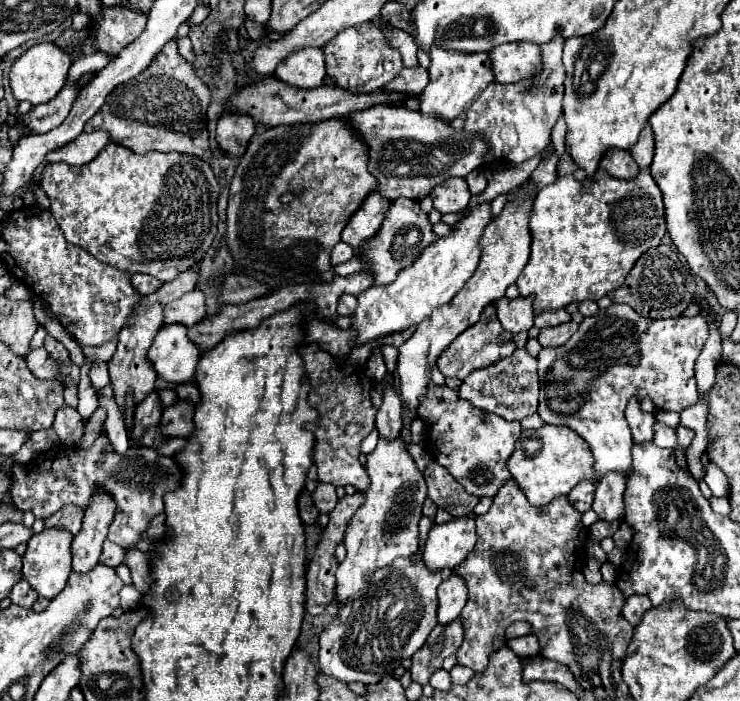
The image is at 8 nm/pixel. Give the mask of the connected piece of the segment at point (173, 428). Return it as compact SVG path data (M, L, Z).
M177 401L171 407L163 409L161 427L167 437L189 437L195 431L195 405L189 401Z

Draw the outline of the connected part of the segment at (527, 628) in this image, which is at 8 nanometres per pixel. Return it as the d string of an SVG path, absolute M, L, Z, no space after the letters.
M517 621L513 625L507 627L507 639L515 639L515 637L523 637L523 635L529 635L531 633L531 625L527 621Z

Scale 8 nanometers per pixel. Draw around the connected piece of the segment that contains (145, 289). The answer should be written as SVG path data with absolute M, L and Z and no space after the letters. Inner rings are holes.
M135 273L135 275L131 275L131 285L135 287L135 291L137 291L139 295L147 295L147 293L155 291L155 289L161 285L161 281L157 281L157 279L151 277L151 275Z

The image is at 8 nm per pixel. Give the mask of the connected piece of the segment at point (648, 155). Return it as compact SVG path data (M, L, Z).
M645 127L639 135L639 141L635 143L635 147L631 147L631 155L637 161L637 165L641 169L649 167L653 161L653 135L651 135L651 127Z

